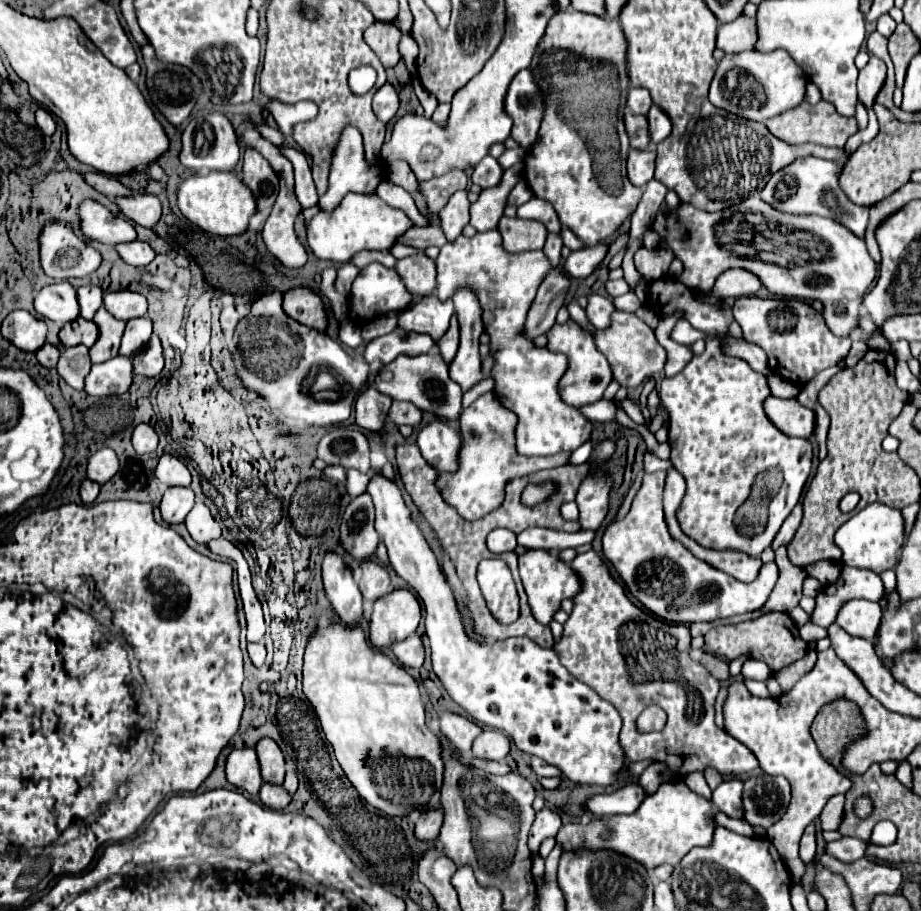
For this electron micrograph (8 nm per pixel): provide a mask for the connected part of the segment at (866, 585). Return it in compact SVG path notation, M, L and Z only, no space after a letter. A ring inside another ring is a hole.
M842 566L838 582L826 586L816 596L814 614L806 614L804 610L792 610L790 618L798 628L804 626L808 620L814 620L818 626L828 628L836 620L838 610L842 608L844 602L856 598L878 602L882 594L884 594L884 586L878 574L870 570L858 570L854 566Z

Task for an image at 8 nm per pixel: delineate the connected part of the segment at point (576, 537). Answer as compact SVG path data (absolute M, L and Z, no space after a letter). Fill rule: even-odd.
M528 528L518 534L518 545L526 546L528 550L544 549L562 552L566 548L578 548L590 544L594 540L595 532L580 530L580 532L556 531L546 528Z

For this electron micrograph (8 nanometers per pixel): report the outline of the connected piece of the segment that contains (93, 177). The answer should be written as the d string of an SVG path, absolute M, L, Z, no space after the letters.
M84 172L84 180L92 186L92 188L96 188L98 192L102 192L104 196L130 196L132 192L126 188L126 186L122 186L120 182L118 182L118 178L114 178L114 176L104 176L104 174L100 174L100 172Z

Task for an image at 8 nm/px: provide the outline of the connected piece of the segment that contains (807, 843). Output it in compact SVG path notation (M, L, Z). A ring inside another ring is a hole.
M812 822L804 836L802 836L802 842L800 842L800 858L808 864L810 858L816 856L816 822Z

